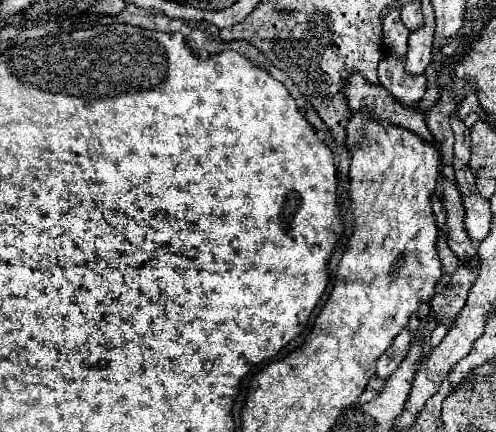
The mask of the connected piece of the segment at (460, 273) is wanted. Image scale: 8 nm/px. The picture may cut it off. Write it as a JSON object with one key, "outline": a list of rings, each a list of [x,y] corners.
{"outline":[[[469,261],[467,265],[459,265],[453,275],[443,275],[443,279],[435,287],[435,297],[431,299],[431,315],[451,327],[455,315],[463,309],[467,293],[471,289],[471,281],[477,277],[477,261]]]}

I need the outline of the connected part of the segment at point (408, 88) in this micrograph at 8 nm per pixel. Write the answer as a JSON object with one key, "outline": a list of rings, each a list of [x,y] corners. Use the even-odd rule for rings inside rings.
{"outline":[[[385,57],[377,67],[377,75],[379,83],[403,105],[413,105],[425,95],[425,75],[405,73],[405,57]]]}

